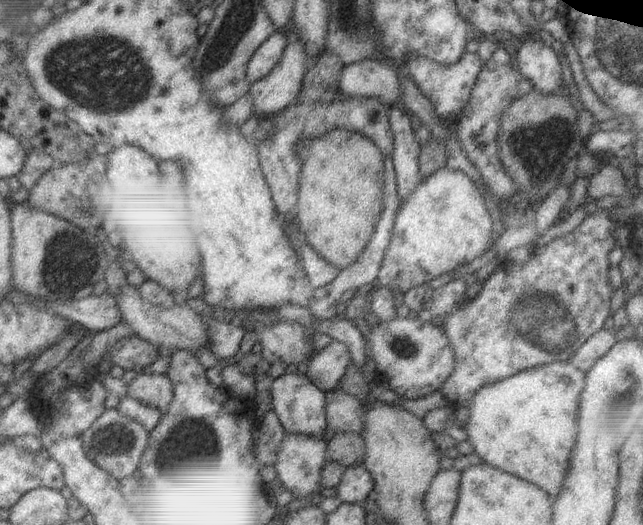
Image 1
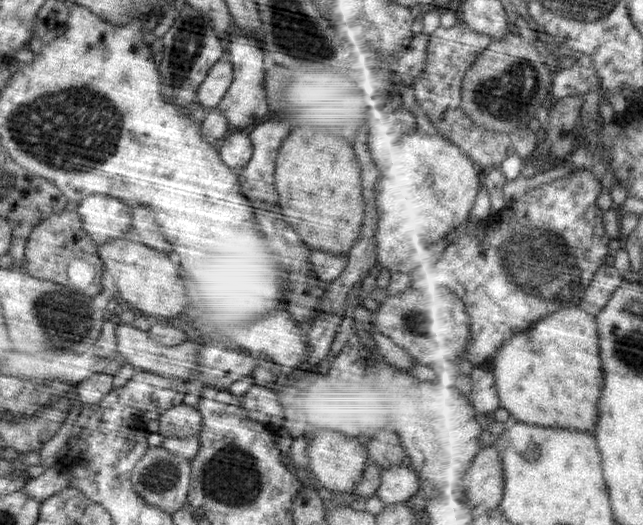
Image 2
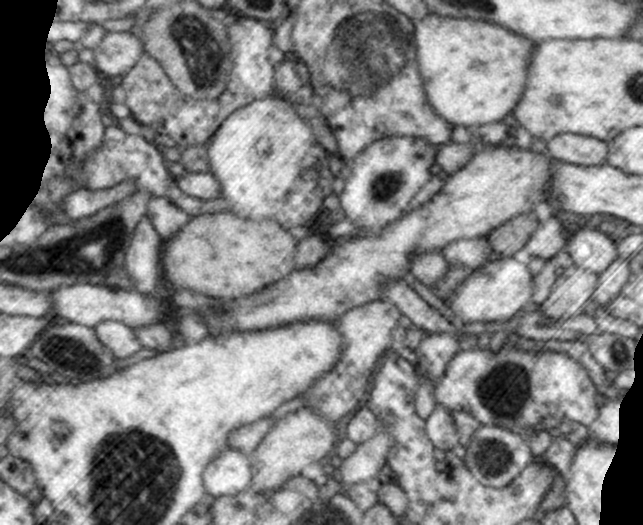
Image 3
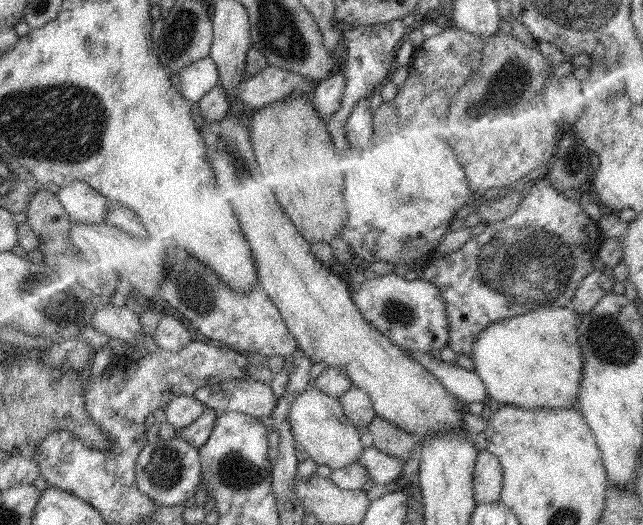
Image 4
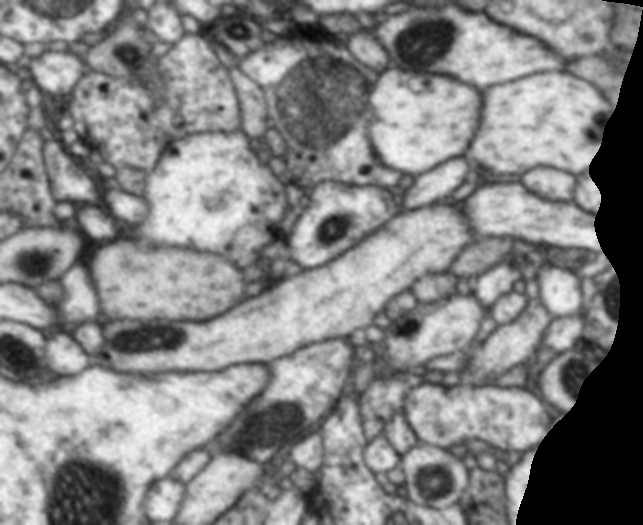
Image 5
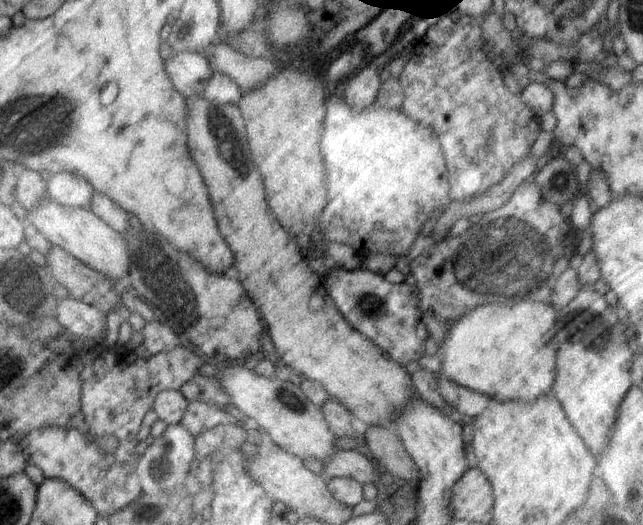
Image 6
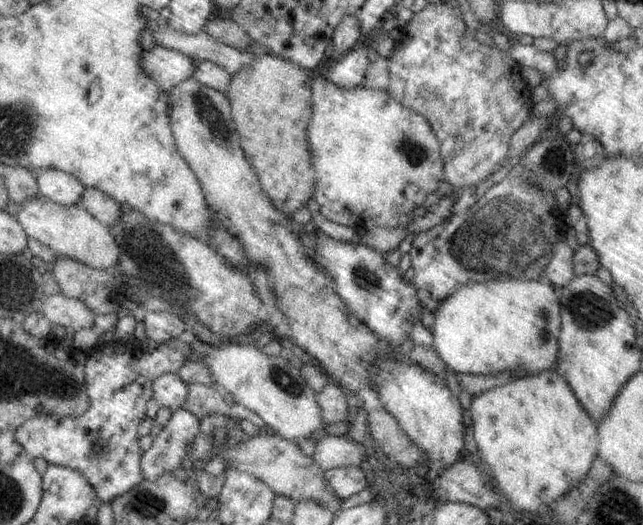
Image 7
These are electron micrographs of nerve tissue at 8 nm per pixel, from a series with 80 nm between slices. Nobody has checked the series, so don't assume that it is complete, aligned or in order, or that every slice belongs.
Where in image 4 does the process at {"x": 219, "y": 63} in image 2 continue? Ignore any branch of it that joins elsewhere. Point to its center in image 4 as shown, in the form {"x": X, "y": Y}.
{"x": 194, "y": 81}

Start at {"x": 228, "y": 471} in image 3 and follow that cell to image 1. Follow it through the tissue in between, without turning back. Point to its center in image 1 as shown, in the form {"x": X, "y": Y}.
{"x": 131, "y": 172}

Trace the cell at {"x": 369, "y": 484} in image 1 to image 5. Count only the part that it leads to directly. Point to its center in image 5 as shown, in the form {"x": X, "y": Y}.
{"x": 499, "y": 281}

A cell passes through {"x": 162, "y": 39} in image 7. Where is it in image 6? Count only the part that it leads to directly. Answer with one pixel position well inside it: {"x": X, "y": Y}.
{"x": 245, "y": 73}

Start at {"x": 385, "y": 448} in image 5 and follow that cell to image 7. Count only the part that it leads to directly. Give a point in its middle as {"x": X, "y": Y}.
{"x": 168, "y": 391}

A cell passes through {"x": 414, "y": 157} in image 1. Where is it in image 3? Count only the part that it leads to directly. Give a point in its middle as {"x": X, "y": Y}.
{"x": 201, "y": 185}

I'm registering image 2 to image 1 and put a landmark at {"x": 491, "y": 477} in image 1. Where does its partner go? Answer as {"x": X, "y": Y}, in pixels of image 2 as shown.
{"x": 538, "y": 440}

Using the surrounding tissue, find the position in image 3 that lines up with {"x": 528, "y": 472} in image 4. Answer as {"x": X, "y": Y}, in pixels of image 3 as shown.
{"x": 581, "y": 112}

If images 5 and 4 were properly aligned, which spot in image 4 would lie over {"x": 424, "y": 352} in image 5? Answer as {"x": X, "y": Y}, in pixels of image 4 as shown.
{"x": 287, "y": 419}

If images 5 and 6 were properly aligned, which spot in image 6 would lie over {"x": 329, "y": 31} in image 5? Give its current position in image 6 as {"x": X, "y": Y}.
{"x": 585, "y": 251}

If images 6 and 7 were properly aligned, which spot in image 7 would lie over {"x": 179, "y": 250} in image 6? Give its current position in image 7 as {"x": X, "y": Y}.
{"x": 179, "y": 238}

